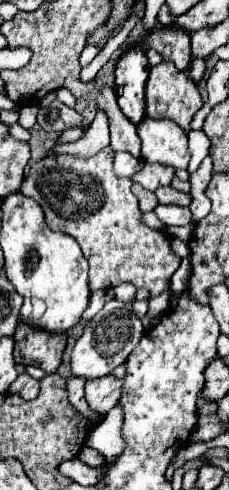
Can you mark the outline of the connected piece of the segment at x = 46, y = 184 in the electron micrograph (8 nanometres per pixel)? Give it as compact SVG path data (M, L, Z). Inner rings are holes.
M105 148L93 158L57 154L39 160L25 178L21 192L43 208L47 226L77 238L89 260L91 292L129 282L137 290L149 290L157 298L169 288L169 278L181 264L171 250L171 236L141 224L139 202L131 192L131 180L113 174L113 150Z

